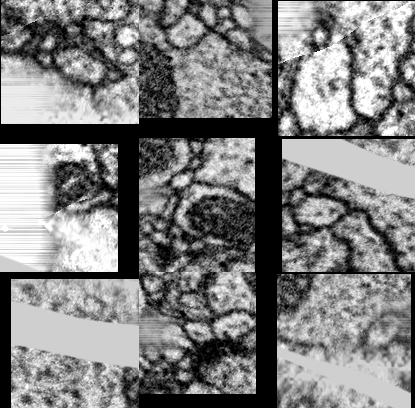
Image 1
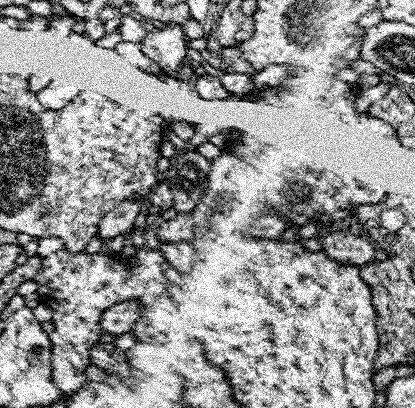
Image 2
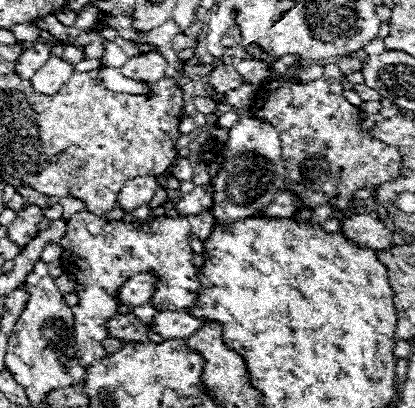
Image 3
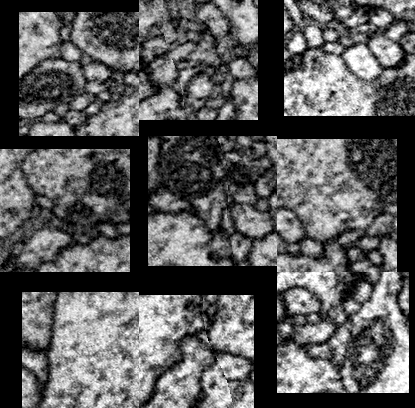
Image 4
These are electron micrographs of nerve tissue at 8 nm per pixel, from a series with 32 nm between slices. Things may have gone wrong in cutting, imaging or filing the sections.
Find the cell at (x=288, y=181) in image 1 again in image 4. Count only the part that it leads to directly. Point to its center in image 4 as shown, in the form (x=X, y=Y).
(x=298, y=301)

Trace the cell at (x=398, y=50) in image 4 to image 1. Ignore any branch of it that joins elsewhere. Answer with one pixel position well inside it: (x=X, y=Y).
(x=176, y=5)

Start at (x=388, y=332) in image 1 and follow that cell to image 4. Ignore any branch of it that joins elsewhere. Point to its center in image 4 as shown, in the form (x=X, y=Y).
(x=283, y=222)

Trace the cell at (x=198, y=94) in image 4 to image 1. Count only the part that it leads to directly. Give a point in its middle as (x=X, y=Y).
(x=172, y=334)

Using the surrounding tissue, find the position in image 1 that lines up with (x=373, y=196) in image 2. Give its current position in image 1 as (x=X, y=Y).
(x=109, y=11)

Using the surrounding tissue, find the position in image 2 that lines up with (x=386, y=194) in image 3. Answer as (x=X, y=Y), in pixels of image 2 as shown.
(x=369, y=213)

